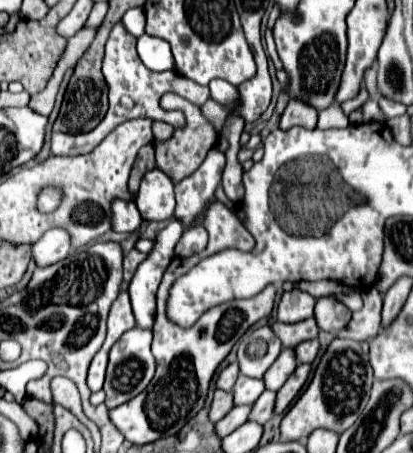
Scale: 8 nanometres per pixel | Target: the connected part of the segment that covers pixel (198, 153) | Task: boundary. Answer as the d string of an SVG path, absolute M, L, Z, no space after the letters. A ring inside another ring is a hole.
M174 93L162 95L160 107L162 109L182 109L184 115L186 115L186 125L174 129L174 135L170 139L166 139L166 143L152 143L154 151L156 151L156 165L172 179L172 183L180 183L190 173L194 173L196 167L202 165L202 161L208 155L208 151L212 147L216 147L218 131L214 129L214 125L208 119L204 119L204 115L202 115L198 105L182 99L180 95L174 95Z

